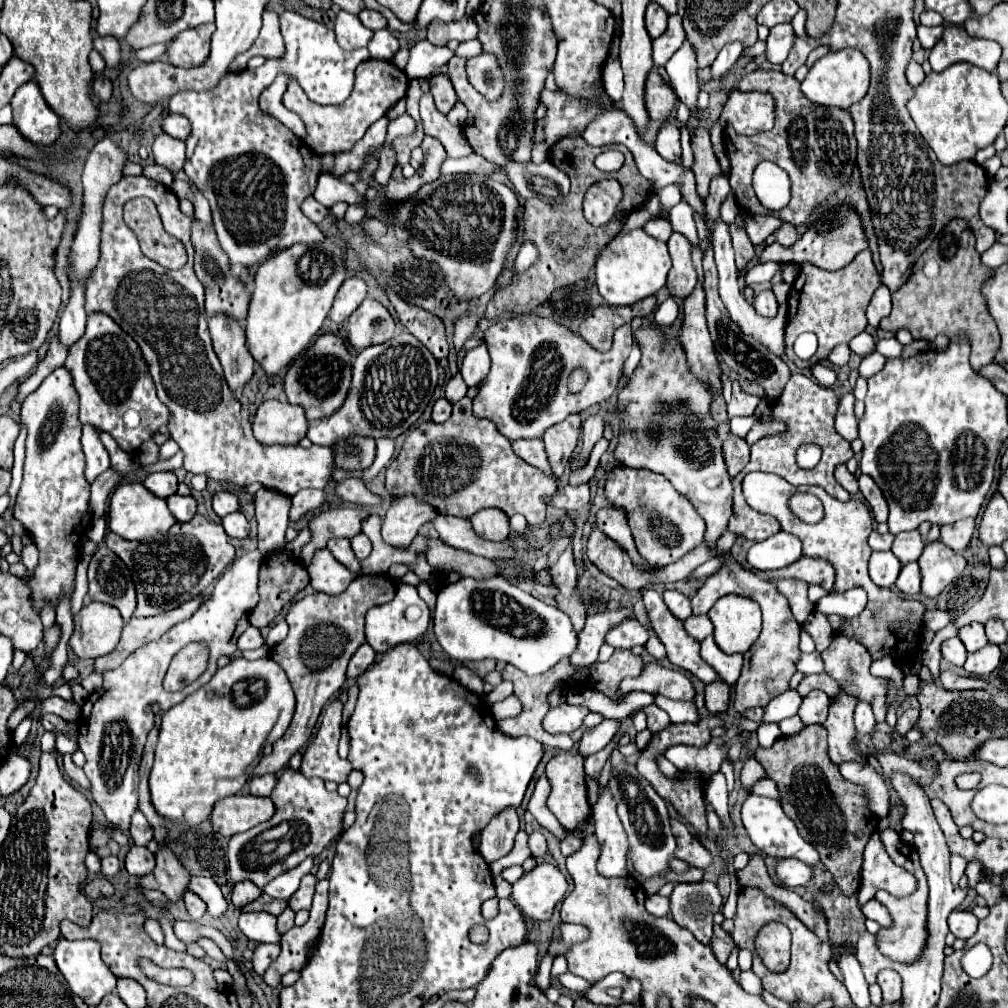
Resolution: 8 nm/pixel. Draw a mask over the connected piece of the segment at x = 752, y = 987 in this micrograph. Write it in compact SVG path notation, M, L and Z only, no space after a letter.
M753 970L741 972L741 974L739 974L739 984L741 984L741 988L747 990L749 994L761 994L761 992L763 992L763 984L761 984L759 976L757 976Z

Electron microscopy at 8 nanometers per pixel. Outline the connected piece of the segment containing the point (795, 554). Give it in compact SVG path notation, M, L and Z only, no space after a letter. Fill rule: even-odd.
M783 530L763 542L755 542L747 554L749 566L755 570L761 570L761 572L785 568L785 566L797 562L799 558L801 558L799 538L795 538Z

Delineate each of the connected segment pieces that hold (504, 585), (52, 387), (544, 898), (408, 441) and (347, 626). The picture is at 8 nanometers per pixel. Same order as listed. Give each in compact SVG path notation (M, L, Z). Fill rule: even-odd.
M461 578L455 584L443 586L437 592L433 632L451 660L467 662L493 658L517 666L527 676L545 674L559 660L571 658L571 652L577 648L577 632L565 612L519 590L503 578L481 582ZM539 618L543 618L545 628L537 634L529 632L527 626L539 624Z
M55 368L41 386L25 398L19 414L21 422L27 426L27 458L13 516L33 536L39 548L39 564L33 574L27 574L21 564L11 566L9 572L29 586L31 602L39 612L43 606L57 608L61 596L73 594L75 568L81 558L81 538L89 526L89 484L83 476L85 456L81 450L81 422L77 414L79 400L71 374L65 368Z
M543 862L513 884L511 898L527 918L541 922L553 916L553 908L557 902L563 900L565 892L565 876L559 872L557 866Z
M469 396L453 404L453 416L447 422L443 424L423 422L405 438L399 456L387 468L385 486L391 496L413 494L415 498L431 504L441 514L451 514L457 518L471 518L475 512L483 508L501 508L509 516L523 514L527 522L533 526L545 520L545 512L547 512L545 498L551 498L557 492L557 484L551 478L547 478L543 472L539 472L537 468L521 460L513 452L511 442L495 428L491 420L477 418L473 414Z
M387 574L361 576L355 578L343 594L329 596L323 592L315 592L291 606L285 618L289 624L289 634L283 642L271 648L269 656L287 672L287 678L297 696L297 708L291 726L273 744L273 752L261 758L253 776L279 774L289 764L289 758L299 752L303 744L309 742L323 706L345 682L345 668L353 652L365 642L367 610L379 604L387 604L395 596L395 588L395 580Z

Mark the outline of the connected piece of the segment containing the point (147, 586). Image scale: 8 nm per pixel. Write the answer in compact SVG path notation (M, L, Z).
M195 514L189 522L177 522L169 528L167 534L159 534L155 538L139 542L129 542L109 532L105 544L131 570L131 578L137 590L137 618L163 614L187 600L205 594L215 578L235 560L235 548L229 542L223 526L209 522L201 514Z

